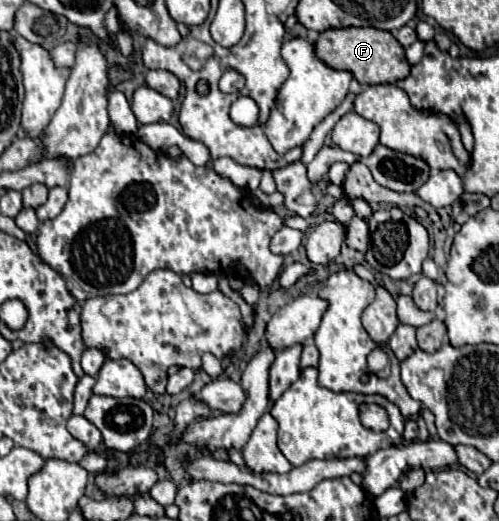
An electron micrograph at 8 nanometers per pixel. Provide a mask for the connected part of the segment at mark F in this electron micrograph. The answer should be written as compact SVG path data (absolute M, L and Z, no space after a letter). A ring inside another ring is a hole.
M328 28L320 32L314 42L316 56L334 70L348 70L362 86L372 84L390 84L402 80L410 72L410 64L404 56L404 48L398 40L378 28Z

